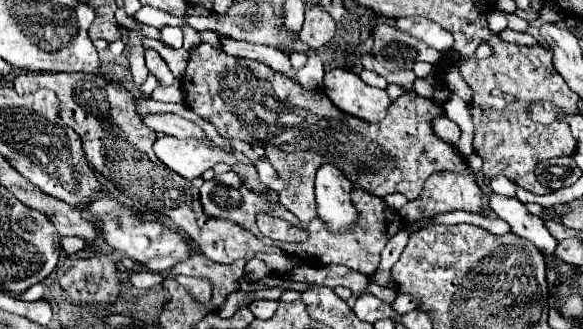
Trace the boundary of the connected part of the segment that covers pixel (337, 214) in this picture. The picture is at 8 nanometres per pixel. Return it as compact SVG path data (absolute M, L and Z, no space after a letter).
M325 163L317 169L317 215L329 225L331 231L345 231L359 217L351 203L351 189L353 185L335 165Z

